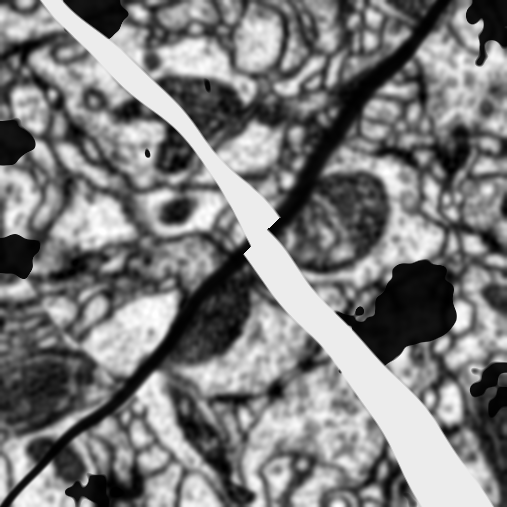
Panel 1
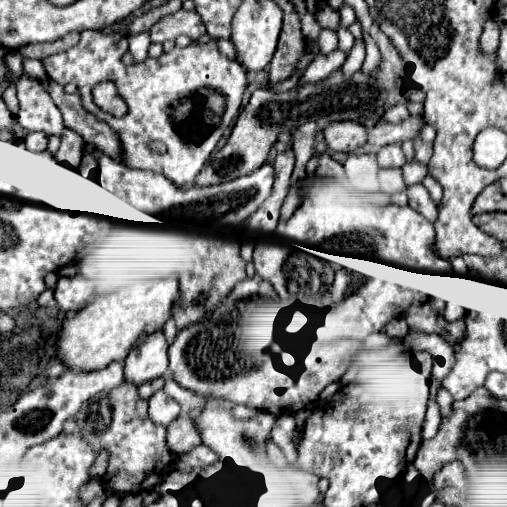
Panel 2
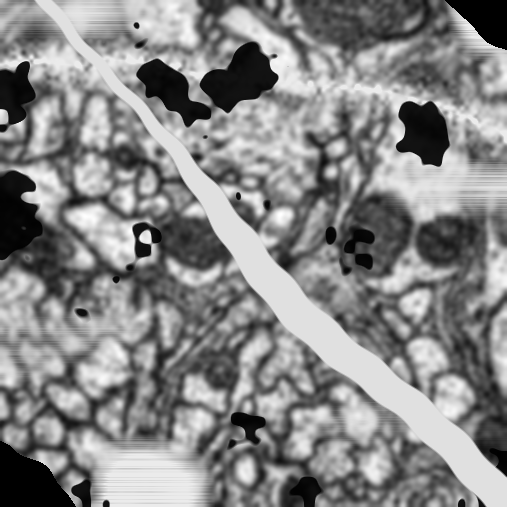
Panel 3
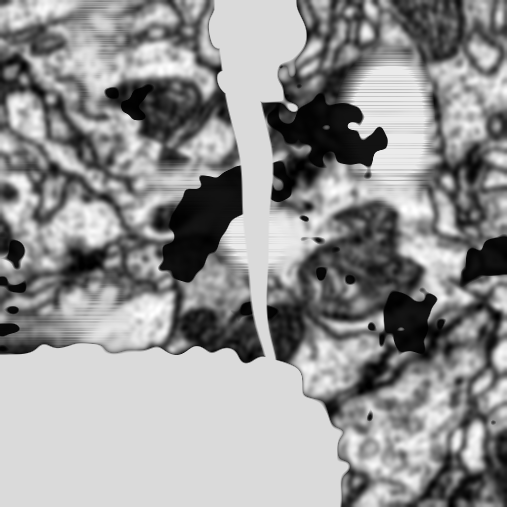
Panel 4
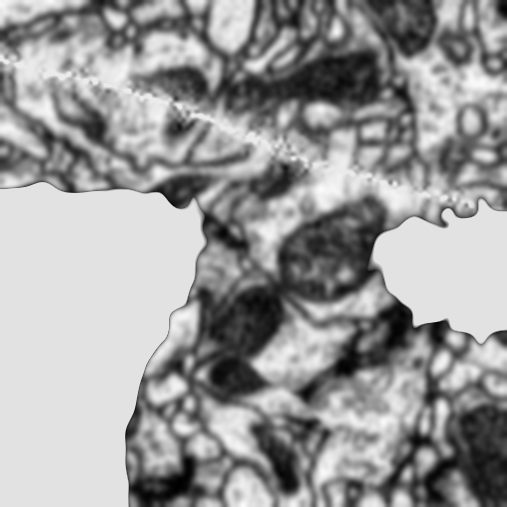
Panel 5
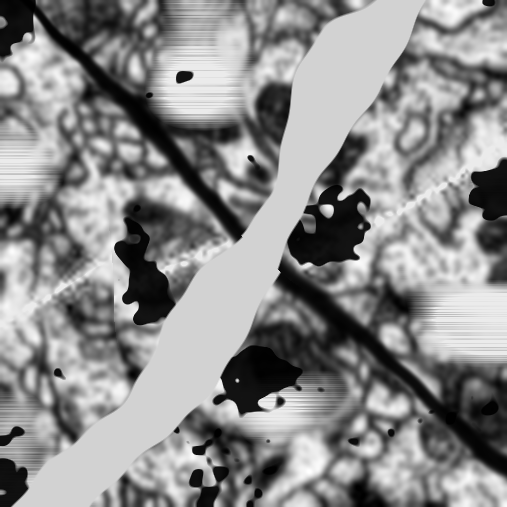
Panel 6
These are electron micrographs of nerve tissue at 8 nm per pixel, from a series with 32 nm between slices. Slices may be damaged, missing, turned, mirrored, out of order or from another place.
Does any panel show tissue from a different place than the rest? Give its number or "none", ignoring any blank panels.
3

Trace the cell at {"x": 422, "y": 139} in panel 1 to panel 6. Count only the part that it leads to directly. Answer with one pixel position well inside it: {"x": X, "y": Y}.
{"x": 102, "y": 145}

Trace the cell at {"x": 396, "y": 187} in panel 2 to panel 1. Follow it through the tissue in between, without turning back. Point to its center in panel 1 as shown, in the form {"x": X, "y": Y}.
{"x": 373, "y": 132}

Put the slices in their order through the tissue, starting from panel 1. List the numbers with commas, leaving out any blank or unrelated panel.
1, 4, 5, 6, 2

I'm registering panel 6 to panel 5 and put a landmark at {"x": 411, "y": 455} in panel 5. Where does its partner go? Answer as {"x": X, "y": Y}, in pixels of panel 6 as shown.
{"x": 61, "y": 426}

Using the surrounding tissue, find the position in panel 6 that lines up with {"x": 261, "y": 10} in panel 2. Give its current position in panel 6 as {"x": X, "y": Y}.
{"x": 227, "y": 21}

